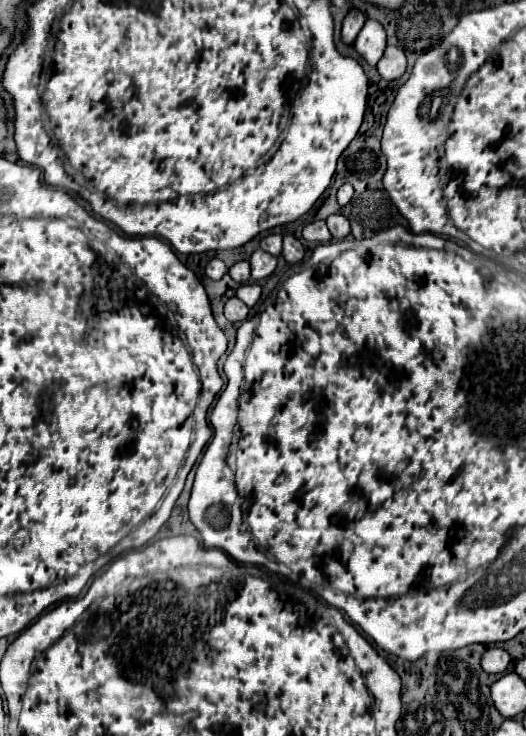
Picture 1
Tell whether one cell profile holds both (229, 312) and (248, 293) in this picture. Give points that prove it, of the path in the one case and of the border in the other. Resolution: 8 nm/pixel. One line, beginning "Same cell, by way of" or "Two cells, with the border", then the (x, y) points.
Two cells, with the border (235, 295), (242, 302), (244, 302), (246, 306), (249, 306), (253, 309)

